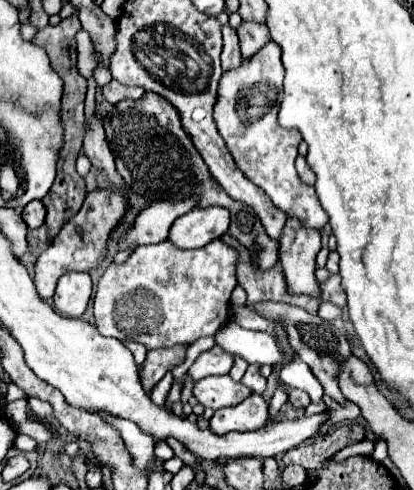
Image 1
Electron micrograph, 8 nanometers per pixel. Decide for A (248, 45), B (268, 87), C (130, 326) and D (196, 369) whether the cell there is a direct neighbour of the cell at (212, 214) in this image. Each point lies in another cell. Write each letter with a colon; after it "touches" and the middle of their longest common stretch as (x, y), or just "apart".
A: apart
B: apart
C: touches (193, 248)
D: apart

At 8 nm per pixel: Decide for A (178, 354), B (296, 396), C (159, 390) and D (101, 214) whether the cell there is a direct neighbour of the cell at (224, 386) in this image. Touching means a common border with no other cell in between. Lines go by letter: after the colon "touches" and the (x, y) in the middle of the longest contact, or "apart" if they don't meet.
A: apart
B: apart
C: apart
D: apart

